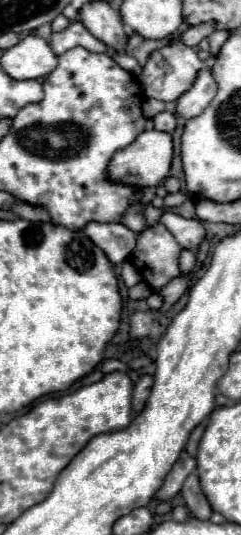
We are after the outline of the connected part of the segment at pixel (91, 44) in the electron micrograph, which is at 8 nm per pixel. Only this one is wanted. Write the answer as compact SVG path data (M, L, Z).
M73 21L67 29L53 33L49 45L51 45L55 55L61 55L61 53L65 53L65 51L69 51L77 45L81 45L87 51L93 51L93 53L105 53L107 51L107 45L101 43L97 37L93 37L81 21Z

